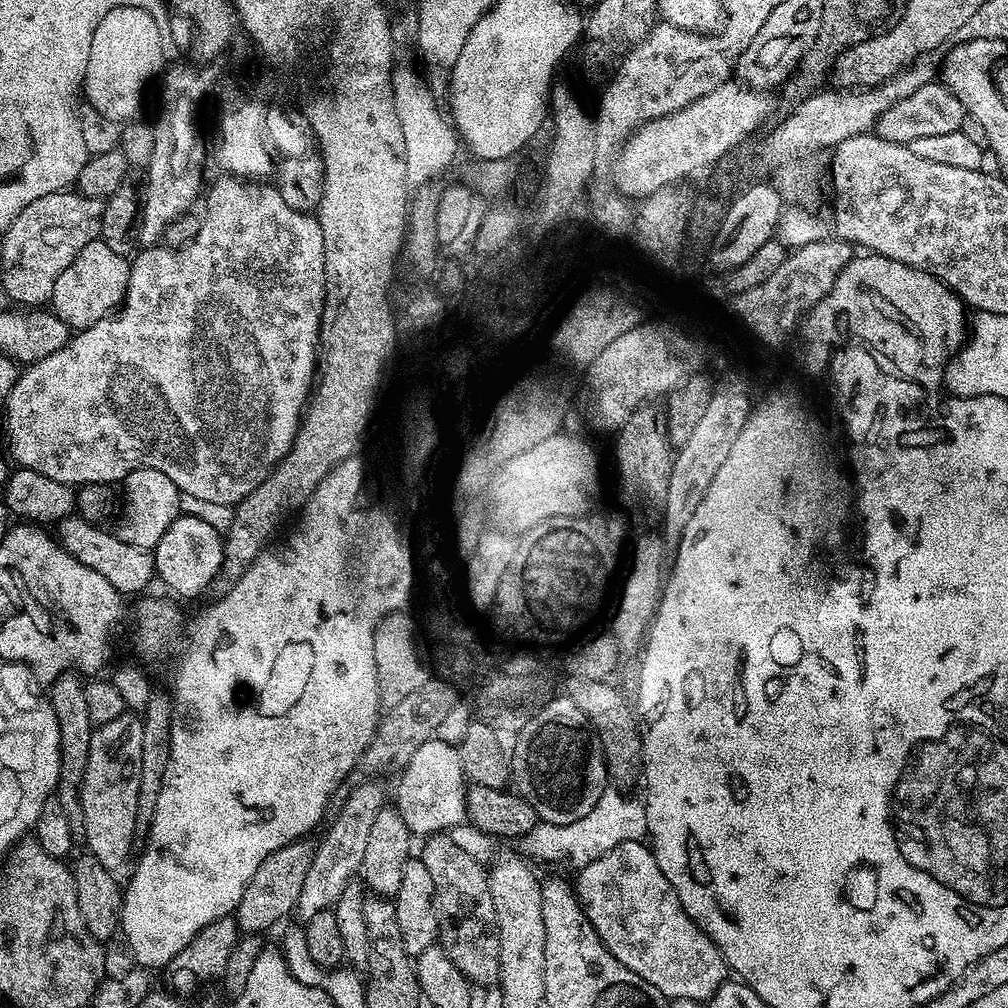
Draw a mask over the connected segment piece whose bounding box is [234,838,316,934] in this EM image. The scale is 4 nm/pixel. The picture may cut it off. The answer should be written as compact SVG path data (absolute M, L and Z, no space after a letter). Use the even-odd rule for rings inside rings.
M301 838L292 844L282 846L282 850L274 850L258 870L254 870L254 878L242 890L242 898L238 902L234 919L237 928L244 934L264 934L267 928L279 925L286 916L295 911L298 898L302 894L302 882L306 882L306 873L314 862L316 844L308 838Z

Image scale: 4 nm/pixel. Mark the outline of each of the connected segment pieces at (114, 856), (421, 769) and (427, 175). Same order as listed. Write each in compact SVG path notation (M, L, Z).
M125 714L114 718L114 722L106 722L99 725L93 731L90 738L90 758L86 762L84 781L78 793L84 826L82 835L88 843L87 851L102 866L113 870L119 870L133 855L132 839L136 836L136 824L138 825L138 798L140 797L140 771L142 770L142 719L136 714Z
M435 738L418 746L418 754L410 758L408 765L399 773L400 785L396 788L394 807L402 822L413 836L430 837L447 833L448 828L465 819L464 794L466 781L460 768L459 751L451 744L443 744Z
M397 63L392 74L392 101L402 122L404 139L404 162L406 164L405 181L409 185L424 184L432 180L456 156L458 136L453 125L440 113L436 105L437 97L428 88L423 75L408 64Z

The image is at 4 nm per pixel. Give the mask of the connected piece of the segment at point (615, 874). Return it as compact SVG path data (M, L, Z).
M639 840L622 842L597 861L579 869L577 876L580 877L574 880L576 898L584 908L588 924L594 926L606 950L610 950L610 954L618 958L626 970L650 982L650 986L658 989L663 996L669 1000L688 998L707 1002L729 979L730 969L724 963L722 954L710 937L689 918L686 910L682 910L678 894L674 894L674 886L670 886L666 874L662 874L656 856L647 843Z

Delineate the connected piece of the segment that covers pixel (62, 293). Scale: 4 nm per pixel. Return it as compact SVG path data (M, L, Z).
M96 239L82 250L58 274L58 282L54 282L50 310L63 324L72 330L83 330L94 326L99 320L106 320L123 305L124 295L128 289L129 261L125 257L114 254L106 242Z

